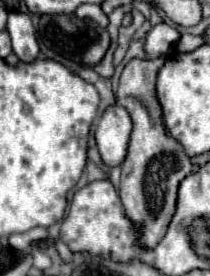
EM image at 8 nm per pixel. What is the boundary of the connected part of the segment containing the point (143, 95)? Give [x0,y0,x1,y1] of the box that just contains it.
[117,56,193,248]

